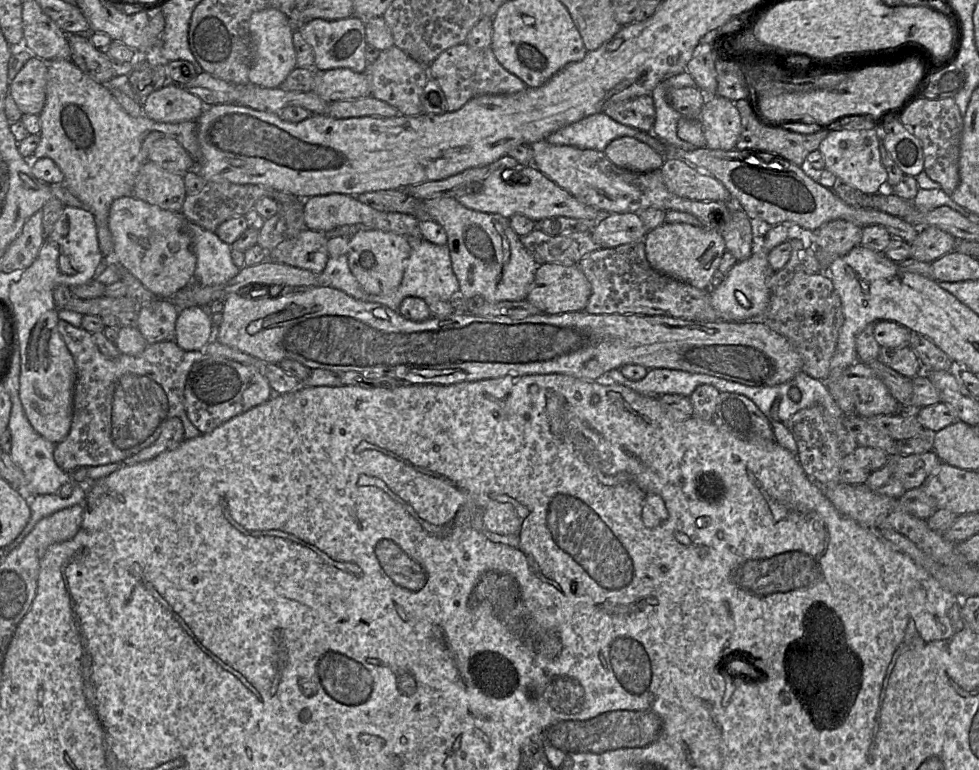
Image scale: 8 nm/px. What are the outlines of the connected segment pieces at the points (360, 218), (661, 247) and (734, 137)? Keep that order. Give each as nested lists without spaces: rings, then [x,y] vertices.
[[[331,193],[306,199],[304,220],[308,230],[327,233],[337,227],[369,225],[380,211],[346,194]]]
[[[664,223],[644,238],[645,255],[650,266],[662,274],[681,280],[698,289],[708,289],[721,257],[725,241],[716,230],[686,223]]]
[[[719,95],[707,96],[699,119],[706,148],[735,149],[741,133],[741,118],[733,101]]]

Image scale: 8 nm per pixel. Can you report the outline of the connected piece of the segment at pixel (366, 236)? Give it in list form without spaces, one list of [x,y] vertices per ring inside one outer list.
[[[361,229],[349,237],[349,250],[346,255],[352,274],[364,291],[375,295],[389,295],[396,291],[402,282],[411,250],[407,239],[399,234]]]

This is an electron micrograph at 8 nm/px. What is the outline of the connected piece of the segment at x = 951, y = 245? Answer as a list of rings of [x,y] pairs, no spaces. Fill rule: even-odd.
[[[935,227],[919,229],[916,238],[910,243],[910,258],[932,263],[955,249],[958,240],[951,234]]]

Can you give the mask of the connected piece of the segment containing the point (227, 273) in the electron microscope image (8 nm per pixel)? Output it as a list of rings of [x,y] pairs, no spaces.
[[[190,223],[193,251],[197,257],[197,266],[194,273],[194,281],[204,286],[221,285],[236,277],[241,268],[232,260],[232,246],[223,242],[215,232],[208,231],[197,224]]]

